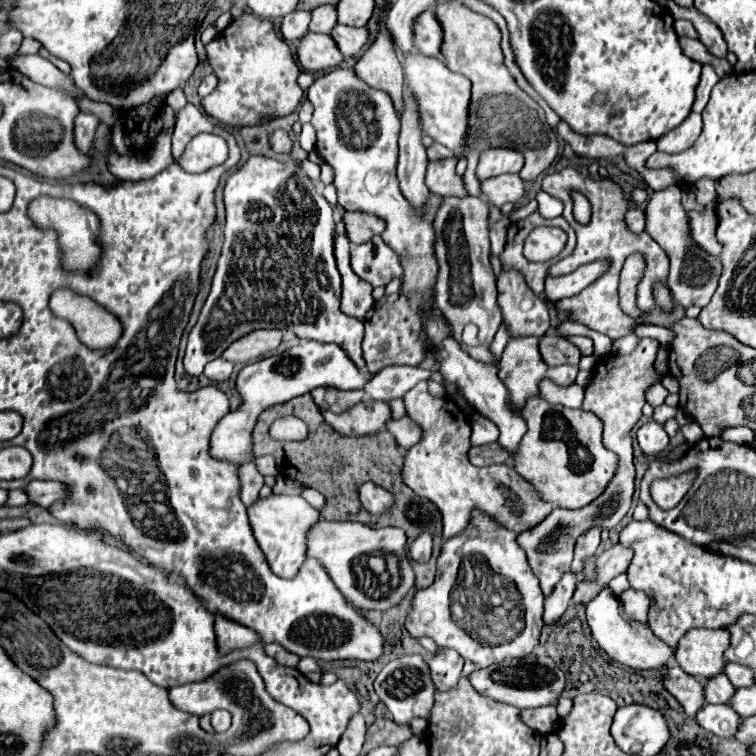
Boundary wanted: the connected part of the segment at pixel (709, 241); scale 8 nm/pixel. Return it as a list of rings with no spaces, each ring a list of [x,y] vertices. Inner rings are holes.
[[[708,209],[704,213],[698,211],[688,211],[688,219],[690,219],[690,237],[692,241],[700,247],[706,249],[708,255],[718,255],[720,253],[720,243],[716,241],[716,215],[708,213]]]

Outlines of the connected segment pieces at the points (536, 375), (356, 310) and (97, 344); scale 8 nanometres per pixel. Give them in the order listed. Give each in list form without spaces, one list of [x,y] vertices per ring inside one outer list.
[[[538,337],[512,339],[504,349],[504,355],[500,359],[500,367],[498,369],[500,369],[498,377],[508,387],[510,403],[512,403],[512,409],[516,409],[516,413],[522,413],[524,405],[528,403],[528,397],[532,399],[534,395],[540,395],[540,381],[552,379],[556,385],[568,387],[568,385],[574,383],[574,379],[578,375],[578,367],[576,365],[560,365],[560,367],[544,365],[544,361],[542,361],[542,357],[538,353]]]
[[[338,231],[336,235],[336,245],[334,245],[334,255],[338,263],[338,271],[342,275],[342,311],[350,317],[362,319],[374,305],[372,301],[372,287],[364,281],[360,281],[350,265],[348,265],[348,249],[350,241],[344,237],[344,231]]]
[[[60,287],[50,295],[50,309],[56,317],[68,321],[78,339],[92,349],[108,349],[122,333],[120,321],[102,305],[68,287]]]

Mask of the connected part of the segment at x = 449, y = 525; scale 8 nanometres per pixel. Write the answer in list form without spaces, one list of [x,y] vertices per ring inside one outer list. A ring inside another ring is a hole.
[[[420,381],[414,385],[406,395],[406,413],[412,421],[416,421],[422,429],[422,439],[406,451],[402,479],[416,495],[430,499],[442,513],[442,537],[454,537],[460,533],[468,521],[470,511],[478,507],[480,511],[488,513],[504,527],[514,533],[522,533],[532,525],[538,525],[554,507],[540,501],[536,491],[520,479],[508,465],[488,465],[488,467],[474,467],[468,461],[470,449],[470,423],[466,413],[456,405],[454,399],[438,399],[428,393],[428,383]]]

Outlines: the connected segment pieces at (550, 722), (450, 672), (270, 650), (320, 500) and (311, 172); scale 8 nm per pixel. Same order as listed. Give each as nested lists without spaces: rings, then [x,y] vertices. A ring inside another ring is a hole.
[[[554,705],[536,707],[536,709],[524,709],[524,711],[520,711],[520,717],[522,717],[524,723],[528,723],[534,731],[538,731],[542,735],[554,733],[560,727],[560,717],[558,717]]]
[[[442,649],[432,659],[428,659],[426,663],[430,667],[430,675],[432,675],[436,689],[448,691],[460,679],[464,659],[452,649]]]
[[[276,643],[266,645],[266,653],[268,653],[272,659],[276,659],[280,665],[286,665],[286,667],[296,667],[298,661],[300,661],[298,655],[286,651],[284,647],[280,647],[280,645],[276,645]]]
[[[306,488],[302,491],[303,498],[314,508],[320,510],[325,505],[325,497],[312,488]]]
[[[300,159],[300,161],[296,161],[296,165],[298,165],[298,167],[300,167],[312,181],[318,179],[318,175],[320,175],[320,165],[312,163],[310,159]]]

